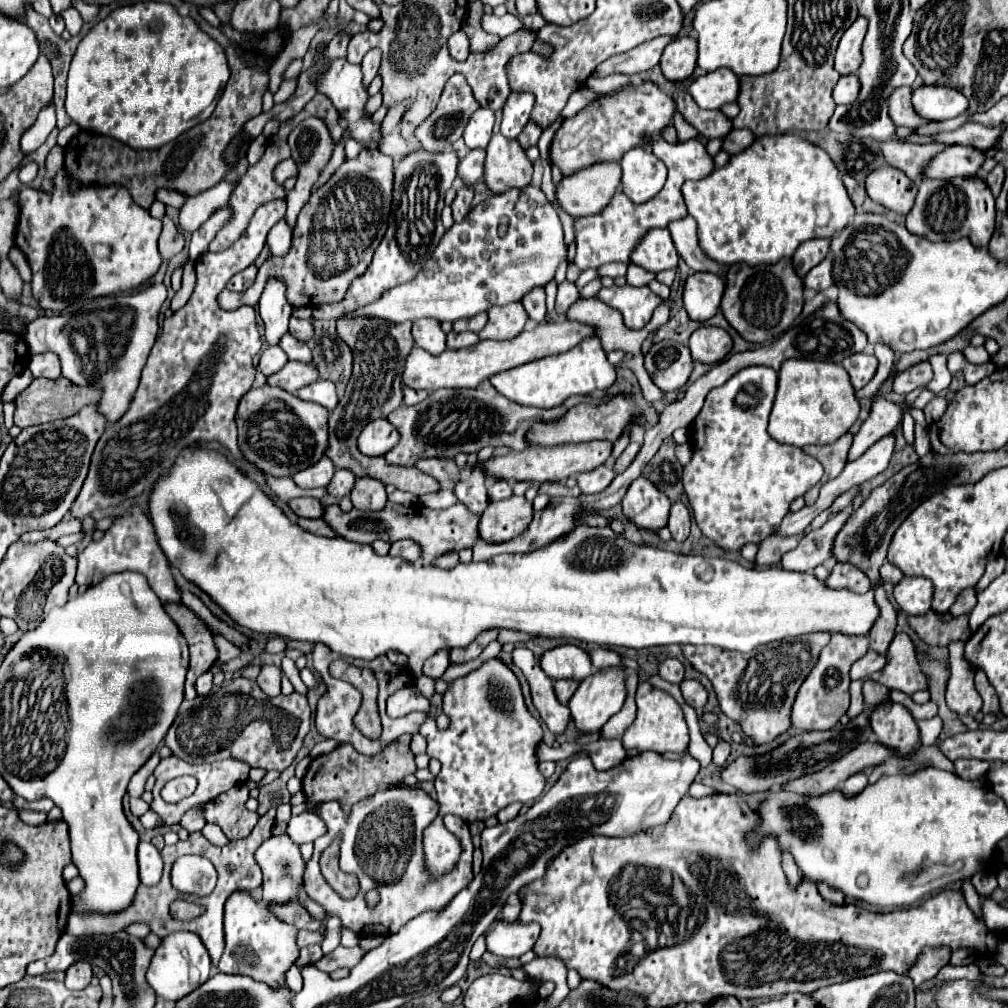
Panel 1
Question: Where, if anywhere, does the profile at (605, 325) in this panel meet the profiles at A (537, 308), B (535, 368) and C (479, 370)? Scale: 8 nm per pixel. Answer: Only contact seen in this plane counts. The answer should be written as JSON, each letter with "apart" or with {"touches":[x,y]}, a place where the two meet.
{"A":"apart","B":{"touches":[601,343]},"C":{"touches":[583,323]}}

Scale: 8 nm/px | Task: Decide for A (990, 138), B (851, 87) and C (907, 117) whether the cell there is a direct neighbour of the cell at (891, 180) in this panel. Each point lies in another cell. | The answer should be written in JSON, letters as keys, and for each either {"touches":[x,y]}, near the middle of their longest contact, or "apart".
{"A":"apart","B":"apart","C":"apart"}

